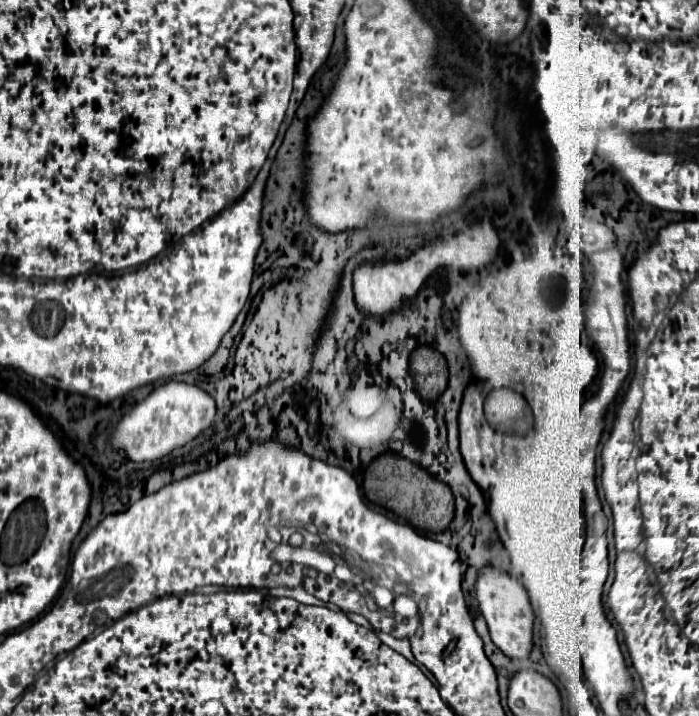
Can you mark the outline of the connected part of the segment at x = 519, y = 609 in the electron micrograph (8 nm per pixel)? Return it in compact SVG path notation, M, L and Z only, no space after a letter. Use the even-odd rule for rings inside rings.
M486 565L476 581L476 599L480 603L480 613L488 623L494 645L510 659L526 659L532 649L534 631L534 613L526 589L518 581L512 581L508 573Z

